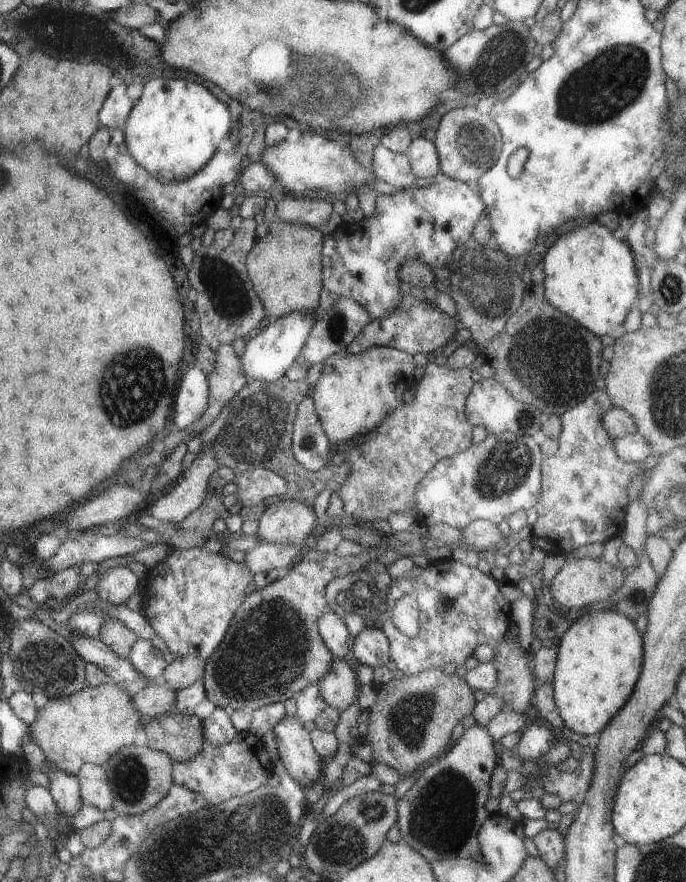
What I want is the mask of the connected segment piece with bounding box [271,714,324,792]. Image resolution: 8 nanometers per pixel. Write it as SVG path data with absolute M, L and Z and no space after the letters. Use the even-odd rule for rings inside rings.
M285 714L285 716L283 716L283 718L281 718L281 720L279 720L279 722L275 722L275 726L273 726L273 728L271 728L271 731L274 735L274 740L275 740L275 748L277 750L277 755L278 755L278 760L281 762L281 764L283 765L283 768L286 770L287 774L289 775L290 780L293 780L294 784L297 784L299 787L301 788L306 788L308 787L308 792L309 792L309 787L313 784L313 782L315 783L315 781L317 780L317 778L319 779L319 776L321 776L321 774L319 774L319 772L321 772L321 764L324 762L324 760L321 760L319 757L317 757L317 754L315 754L315 752L313 751L313 748L311 747L310 744L310 740L308 738L308 733L303 729L303 724L299 723L294 716L287 716Z

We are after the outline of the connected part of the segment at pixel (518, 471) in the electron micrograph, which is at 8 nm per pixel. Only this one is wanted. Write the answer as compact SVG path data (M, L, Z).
M508 431L488 434L481 442L473 442L466 450L439 460L415 486L417 490L413 494L413 500L417 504L416 516L428 528L434 523L444 523L460 530L476 519L484 519L497 525L513 512L520 509L526 511L533 507L540 494L540 463L543 458L540 445L543 440L539 431L522 436Z

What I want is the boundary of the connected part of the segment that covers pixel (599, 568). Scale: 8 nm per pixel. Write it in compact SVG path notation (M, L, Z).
M601 558L575 559L571 562L565 562L559 568L559 572L551 580L551 586L549 586L548 591L551 594L553 603L565 613L570 614L593 602L605 601L609 598L611 592L621 586L624 573L625 571L618 566L613 567Z

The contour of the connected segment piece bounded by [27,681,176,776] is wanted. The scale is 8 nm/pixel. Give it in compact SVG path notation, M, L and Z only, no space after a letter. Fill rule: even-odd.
M110 681L98 686L84 685L73 694L47 700L47 704L37 710L27 733L41 749L46 764L74 776L83 764L103 766L117 750L133 745L141 716L155 718L171 713L175 693L162 681L145 685L132 697L128 690L112 685Z

